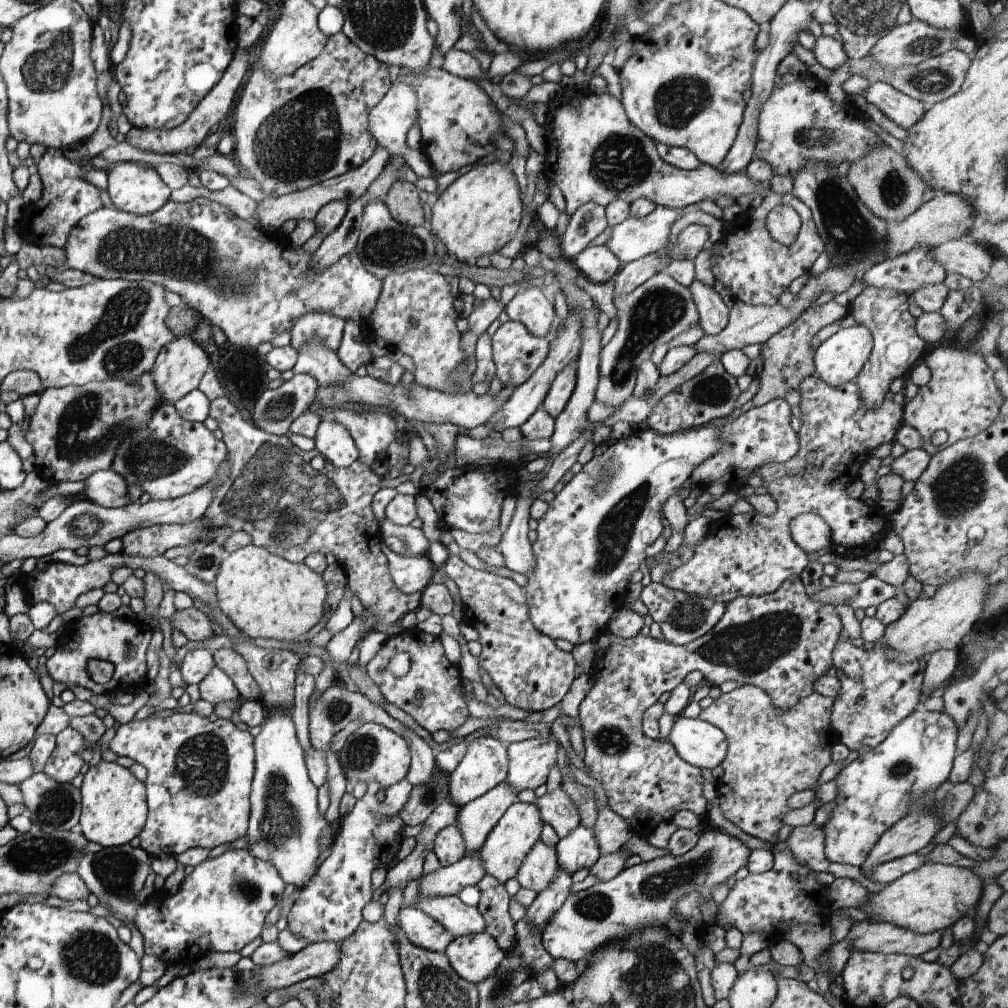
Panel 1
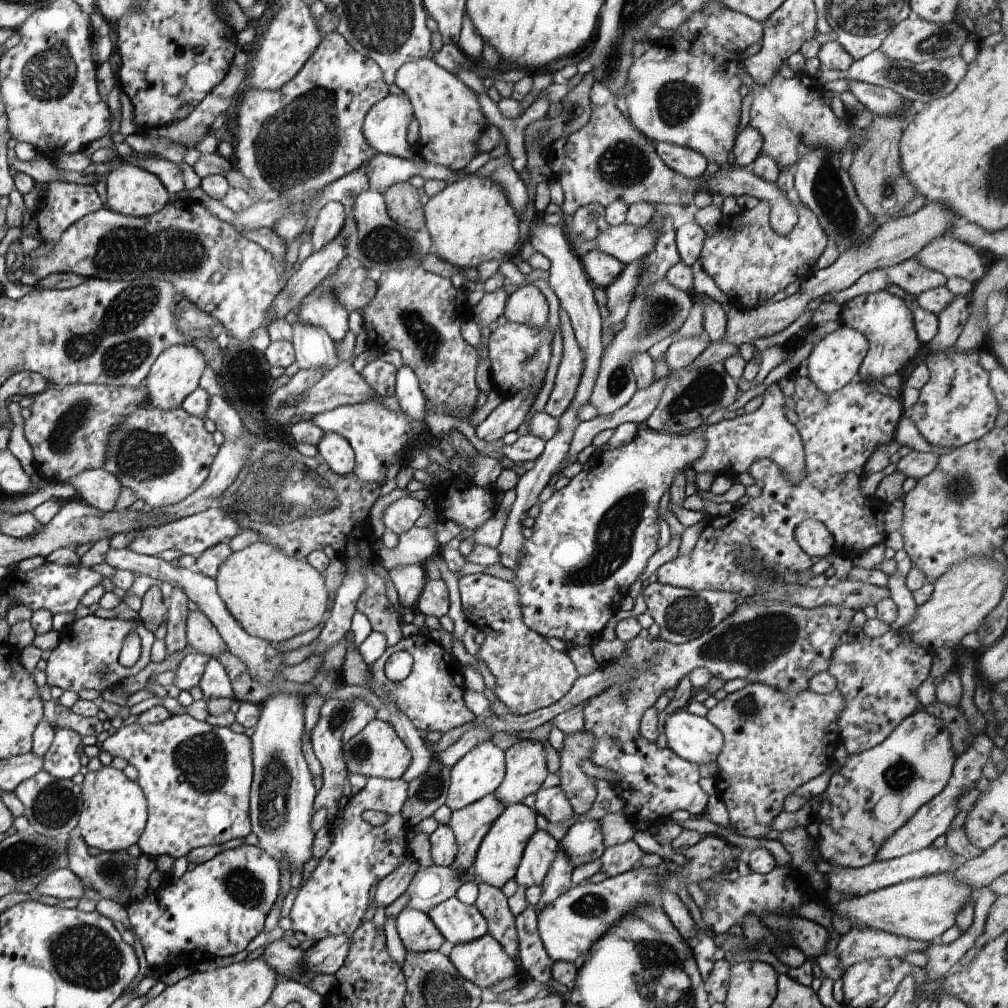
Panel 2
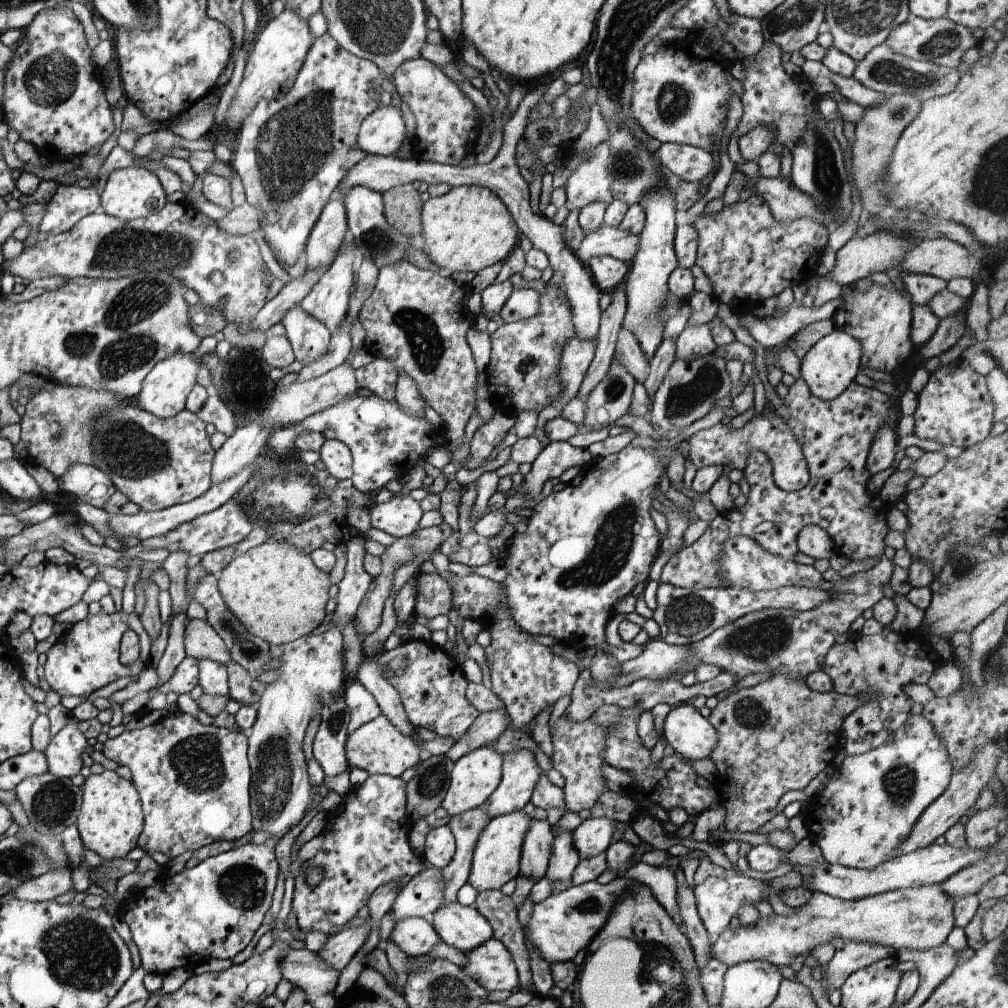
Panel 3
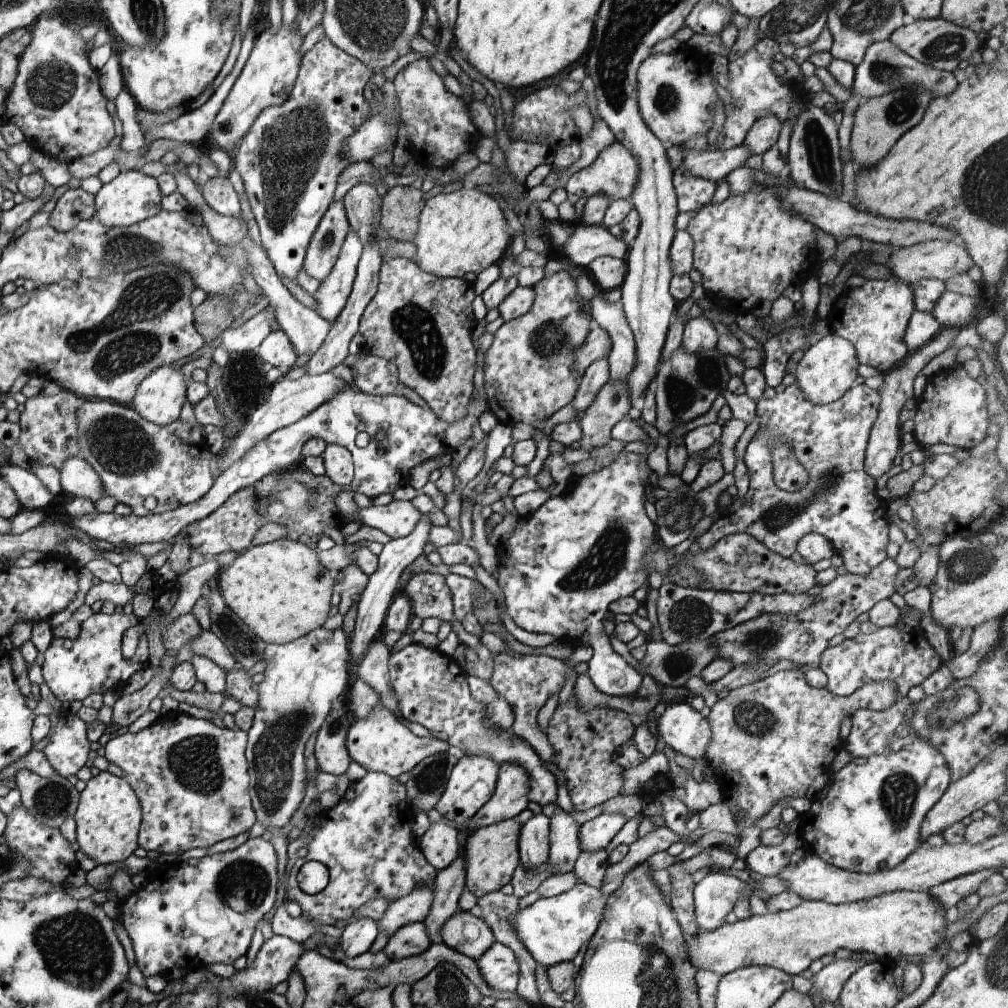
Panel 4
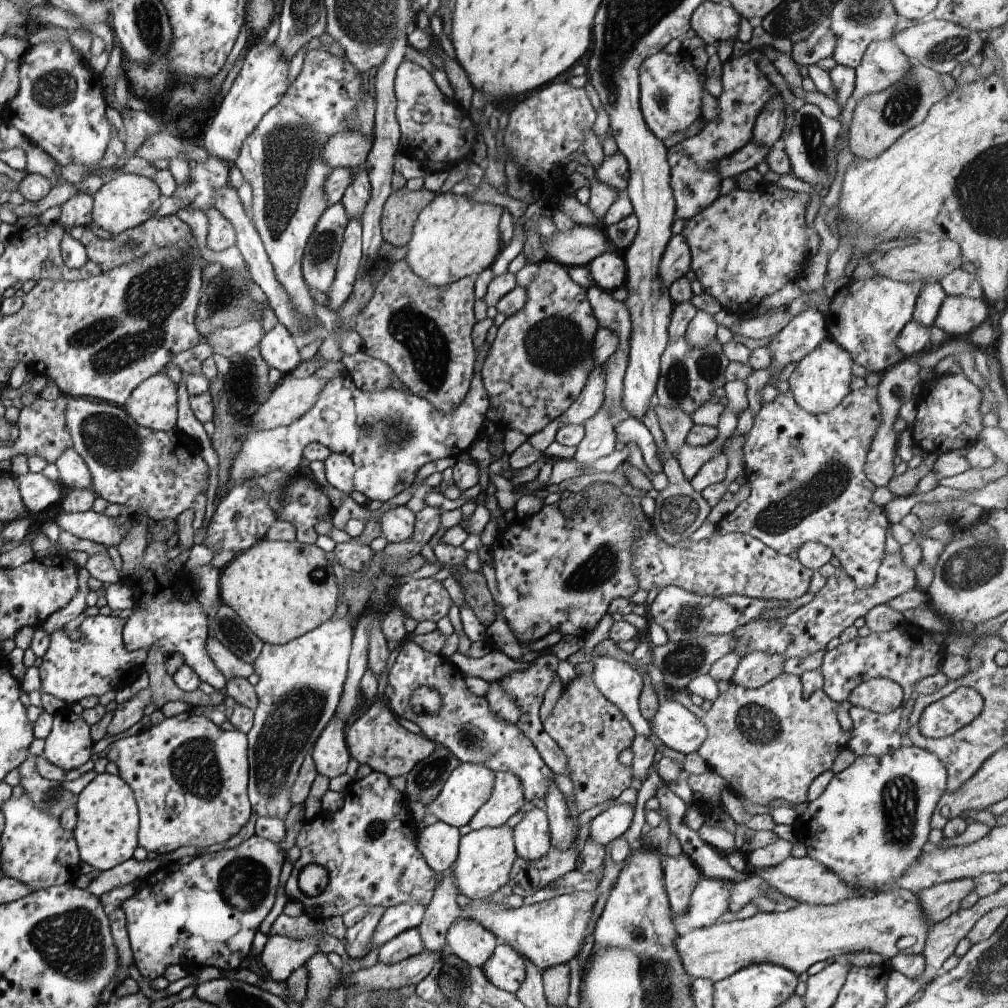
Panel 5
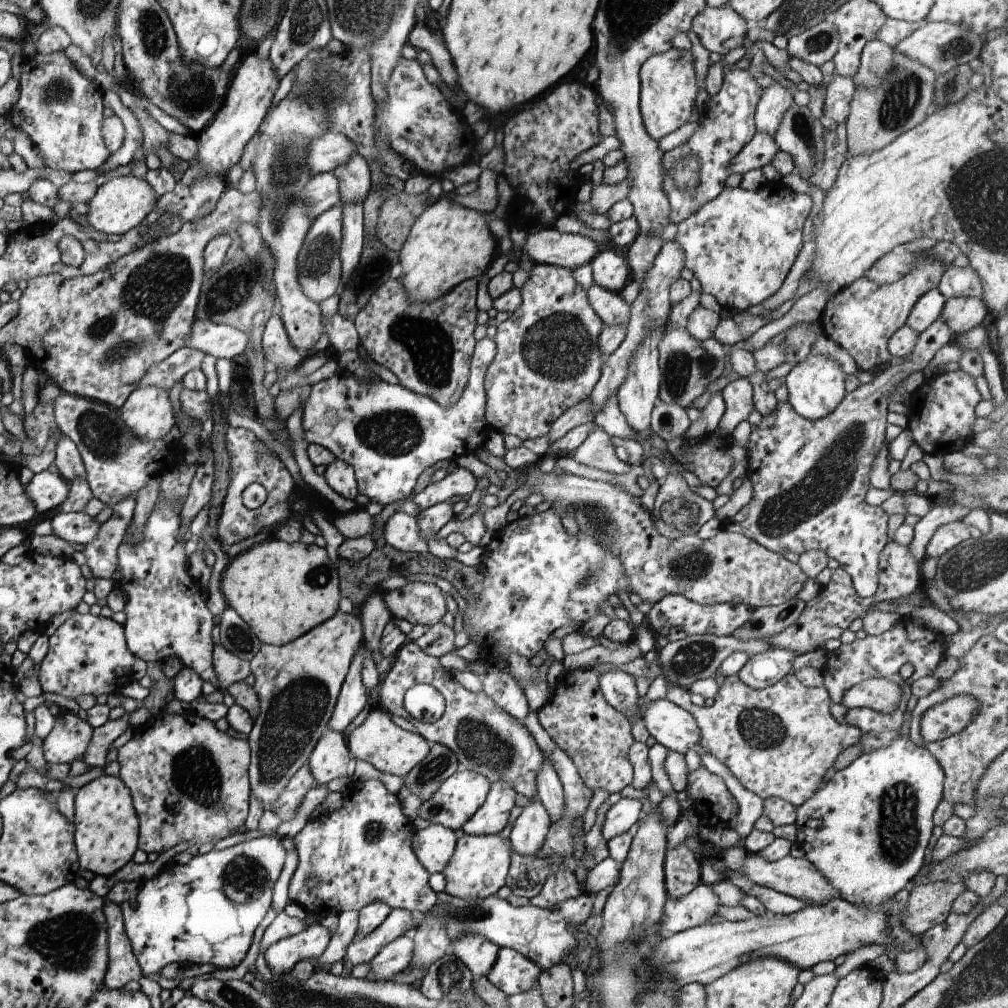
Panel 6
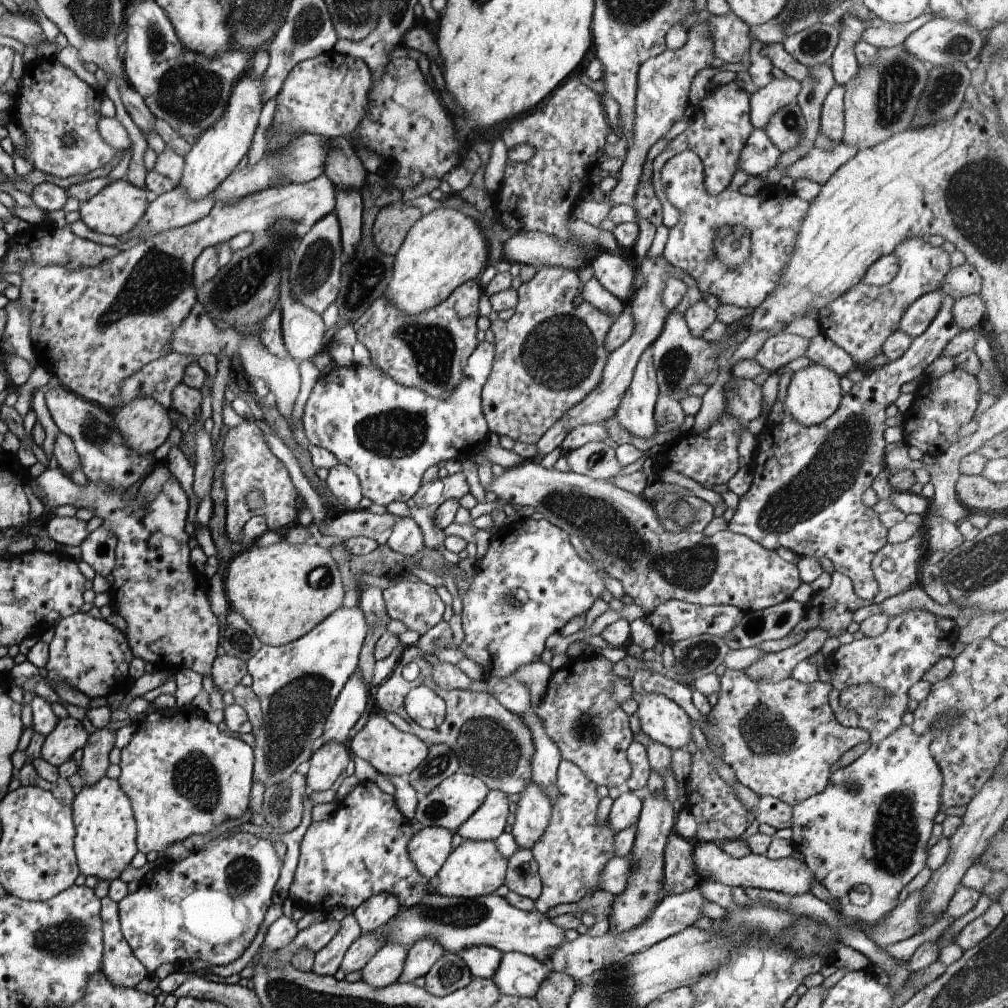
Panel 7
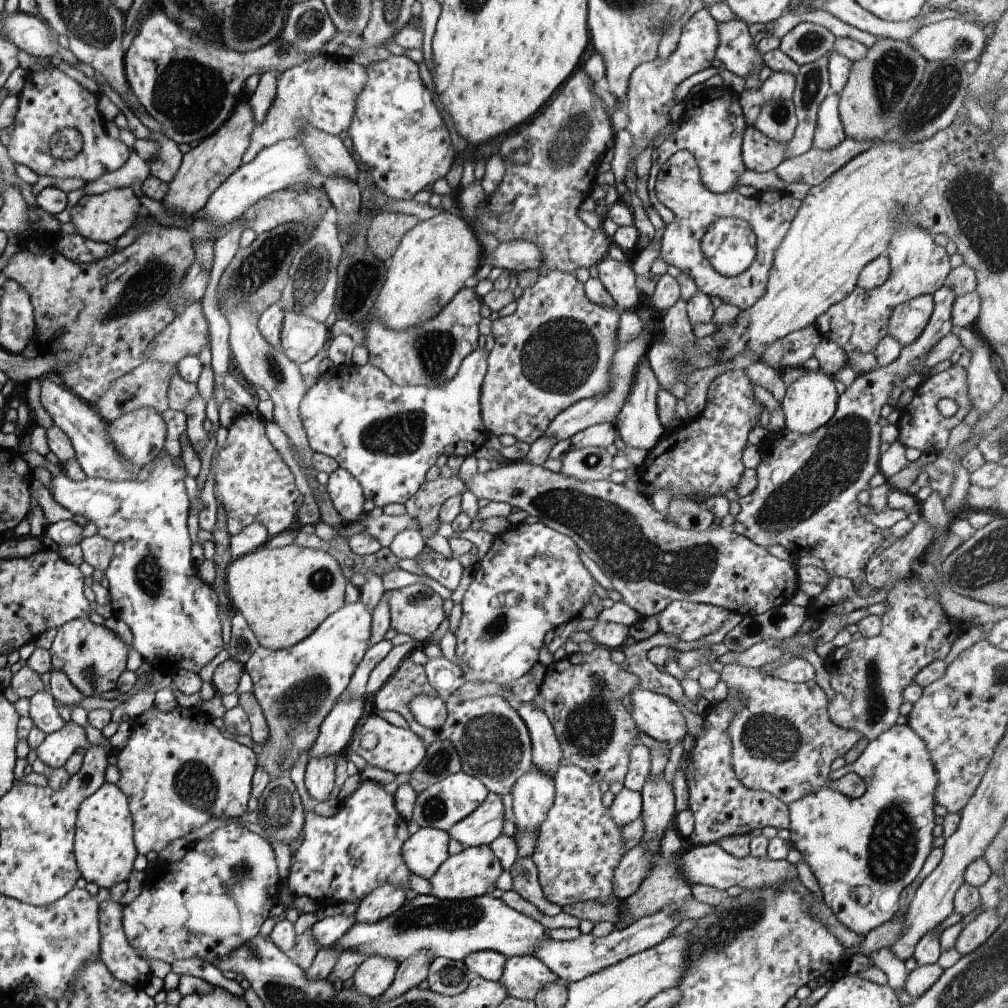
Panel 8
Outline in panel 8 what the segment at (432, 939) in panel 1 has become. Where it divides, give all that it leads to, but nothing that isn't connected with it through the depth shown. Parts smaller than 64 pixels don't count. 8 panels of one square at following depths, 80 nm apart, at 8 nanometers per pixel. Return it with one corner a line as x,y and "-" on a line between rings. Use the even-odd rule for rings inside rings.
372,955
355,970
353,986
372,998
379,997
392,984
399,964
384,955

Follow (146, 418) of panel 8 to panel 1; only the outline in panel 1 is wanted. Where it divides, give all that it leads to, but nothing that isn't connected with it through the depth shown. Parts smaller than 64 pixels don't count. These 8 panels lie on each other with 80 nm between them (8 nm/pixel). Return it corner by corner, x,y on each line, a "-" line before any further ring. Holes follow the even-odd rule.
190,335
178,336
164,346
152,368
154,382
157,384
157,389
161,391
162,403
173,405
191,390
196,389
209,366
208,354

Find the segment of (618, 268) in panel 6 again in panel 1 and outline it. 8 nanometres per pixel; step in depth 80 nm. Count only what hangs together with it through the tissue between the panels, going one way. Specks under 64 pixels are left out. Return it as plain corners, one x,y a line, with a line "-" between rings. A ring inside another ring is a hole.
588,246
573,261
588,282
605,283
617,272
620,260
604,246

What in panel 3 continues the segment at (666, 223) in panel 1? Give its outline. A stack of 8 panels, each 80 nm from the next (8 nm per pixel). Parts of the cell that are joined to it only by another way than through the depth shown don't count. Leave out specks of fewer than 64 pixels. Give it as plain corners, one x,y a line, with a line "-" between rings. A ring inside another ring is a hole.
605,225
593,233
586,234
579,249
574,254
586,264
592,257
611,256
630,264
638,252
639,235
620,227

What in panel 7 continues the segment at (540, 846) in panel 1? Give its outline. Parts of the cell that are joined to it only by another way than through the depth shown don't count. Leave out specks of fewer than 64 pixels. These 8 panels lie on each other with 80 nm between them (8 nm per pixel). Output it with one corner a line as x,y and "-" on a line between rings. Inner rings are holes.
532,780
520,793
517,805
512,836
518,849
532,850
549,825
552,805
545,791

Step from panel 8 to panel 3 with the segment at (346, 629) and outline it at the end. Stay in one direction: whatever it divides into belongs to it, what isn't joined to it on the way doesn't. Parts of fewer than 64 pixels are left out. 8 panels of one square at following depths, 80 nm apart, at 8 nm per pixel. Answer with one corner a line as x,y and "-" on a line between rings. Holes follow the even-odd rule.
354,537
347,543
347,563
343,579
340,580
334,592
337,597
335,611
329,616
328,621
333,621
334,626
326,632
314,635
306,635
295,641
283,645
270,645
269,651
272,658
280,657
282,666
279,667
281,674
273,683
268,684
267,689
262,693
258,702
257,719
248,732
248,756
252,771
252,782
250,785
250,800
252,809
252,826
254,831
266,832
269,839
264,843
272,850
299,822
304,818
306,810
311,804
313,786
309,779
307,760
303,753
303,740
306,727
311,716
318,711
326,702
320,694
331,694
336,697
343,693
346,687
344,677
345,660
343,657
343,628
354,621
357,610
368,592
373,576
366,572
363,565
366,550
364,549
365,539

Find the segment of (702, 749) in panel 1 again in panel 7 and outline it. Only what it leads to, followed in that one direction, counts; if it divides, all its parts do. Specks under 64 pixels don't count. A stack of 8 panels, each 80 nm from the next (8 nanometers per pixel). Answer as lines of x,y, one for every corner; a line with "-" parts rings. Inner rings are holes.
662,693
642,697
637,713
641,729
650,740
672,750
686,748
692,740
692,719
686,711

